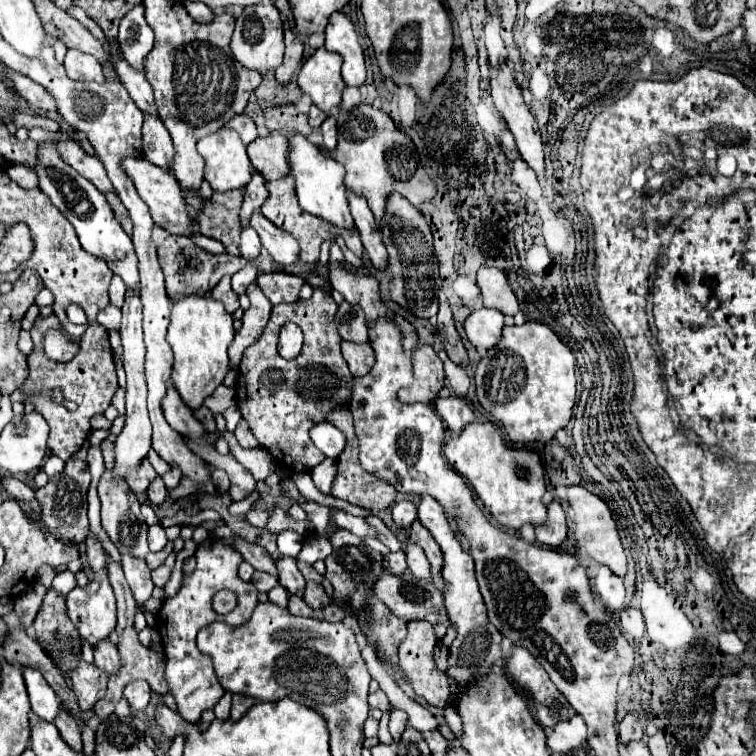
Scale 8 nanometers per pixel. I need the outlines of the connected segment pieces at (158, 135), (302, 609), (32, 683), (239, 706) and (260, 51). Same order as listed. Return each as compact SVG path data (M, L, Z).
M143 112L143 156L159 168L167 168L167 162L173 158L171 136L165 130L159 116L149 116Z
M291 596L287 610L289 610L291 614L295 614L295 616L311 616L311 614L313 614L313 608L309 608L309 606L303 602L301 596Z
M23 666L23 678L25 678L29 698L31 698L31 710L39 718L53 722L59 712L59 698L57 698L57 694L53 694L53 688L45 682L45 678L39 670L31 670L31 668Z
M233 694L233 706L231 706L231 720L239 720L249 708L251 704L255 704L253 698L245 696L245 694Z
M257 4L257 6L247 6L243 14L237 18L237 26L231 38L231 52L237 62L241 62L245 68L257 70L257 72L269 72L281 66L283 62L283 24L279 18L279 10L271 4Z

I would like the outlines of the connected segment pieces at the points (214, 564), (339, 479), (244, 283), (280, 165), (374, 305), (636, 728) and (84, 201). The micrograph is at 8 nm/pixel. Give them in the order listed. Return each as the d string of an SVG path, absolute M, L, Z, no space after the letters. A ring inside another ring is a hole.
M207 538L205 542L199 544L199 548L195 552L195 558L197 558L195 570L189 576L183 578L181 588L179 588L179 592L175 596L163 600L163 606L157 612L157 622L155 622L157 630L161 634L161 642L163 642L165 658L167 658L165 680L167 680L171 696L177 702L177 712L187 722L199 722L201 712L207 710L207 708L213 708L221 700L221 696L225 694L225 690L221 688L221 684L219 684L219 680L215 676L213 664L195 646L197 632L203 626L207 626L211 622L217 622L217 620L225 622L229 626L241 626L251 618L251 614L253 614L253 610L255 610L255 606L259 602L257 600L257 596L259 596L257 588L251 582L243 582L237 576L237 568L243 562L243 558L229 544L225 544L219 538ZM223 588L235 592L235 596L237 596L235 610L225 614L225 616L215 614L213 608L211 608L213 594L223 590Z
M331 410L329 412L329 418L327 422L331 422L333 426L337 426L345 438L347 438L347 444L345 444L345 450L337 456L335 464L337 464L337 474L335 474L335 480L333 480L333 496L335 498L341 498L341 500L347 500L351 504L357 504L357 506L363 506L363 508L369 508L373 512L379 512L379 510L385 510L389 508L393 502L395 502L395 488L387 482L381 482L377 480L373 474L367 474L361 464L359 464L359 458L357 458L357 436L355 436L355 430L353 430L353 418L351 418L351 412L349 410Z
M249 262L249 266L245 266L245 268L241 268L237 274L233 274L233 278L231 278L231 286L233 286L233 290L235 290L239 296L245 294L247 286L257 278L257 274L259 274L257 266Z
M269 132L267 136L259 136L253 140L253 144L247 146L247 154L249 154L249 160L253 164L253 168L267 180L277 180L277 178L283 178L289 174L289 142L287 142L287 136L281 134L281 132Z
M337 244L331 246L331 256L329 256L329 280L333 290L339 290L345 300L351 304L359 304L363 312L367 314L367 324L375 322L377 316L387 314L387 306L381 300L379 292L379 282L373 276L363 276L345 270L345 258L343 252Z
M627 714L619 724L619 740L623 744L629 744L629 742L635 742L641 738L643 738L643 728L641 728L639 718L635 714Z
M51 140L39 142L35 172L39 176L39 188L61 210L61 214L75 226L81 246L87 252L103 258L107 262L107 266L117 276L123 278L127 288L137 290L139 288L139 270L137 270L137 256L135 256L135 250L133 250L133 242L123 232L121 224L115 220L115 216L113 216L103 192L99 192L97 186L93 186L93 182L89 182L87 178L77 174L77 170L73 170L61 158L61 154L57 154L57 146Z

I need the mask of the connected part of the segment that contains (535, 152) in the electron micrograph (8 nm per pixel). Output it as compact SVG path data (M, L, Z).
M507 62L501 64L499 68L489 66L489 78L491 78L493 104L495 104L495 108L499 110L499 114L505 118L505 124L507 124L507 128L511 130L511 134L515 136L515 142L517 142L517 148L519 148L523 160L525 160L537 174L545 174L545 162L539 162L539 160L545 160L545 154L543 154L543 142L541 142L541 136L539 136L537 120L535 120L535 116L531 114L531 110L527 108L527 104L523 102L521 88L519 88L519 84L517 84L515 78L513 78L513 70L507 66Z

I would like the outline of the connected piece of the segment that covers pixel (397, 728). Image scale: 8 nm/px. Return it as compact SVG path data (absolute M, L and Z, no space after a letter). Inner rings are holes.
M393 710L391 718L389 718L389 732L391 732L395 744L399 742L401 734L405 730L405 724L407 724L407 714L403 710Z

